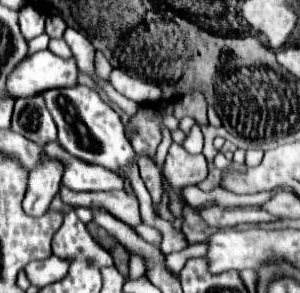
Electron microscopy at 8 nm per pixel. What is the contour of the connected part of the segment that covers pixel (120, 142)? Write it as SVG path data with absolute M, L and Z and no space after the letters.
M75 85L75 87L65 87L65 89L49 89L43 93L47 107L55 119L55 125L59 129L59 143L65 151L71 155L83 159L85 163L101 165L113 173L117 173L123 183L125 183L125 193L135 195L131 187L131 179L125 173L125 167L137 161L137 153L133 151L125 127L121 123L121 117L117 115L115 109L111 109L95 89L85 87L85 85Z

